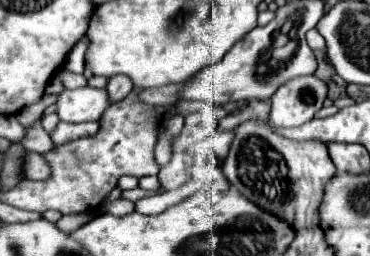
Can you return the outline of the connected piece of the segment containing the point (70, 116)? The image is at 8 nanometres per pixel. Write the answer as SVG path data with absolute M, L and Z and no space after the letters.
M78 88L78 90L62 90L56 100L56 114L62 122L88 122L100 120L102 112L110 106L106 90L98 88Z

